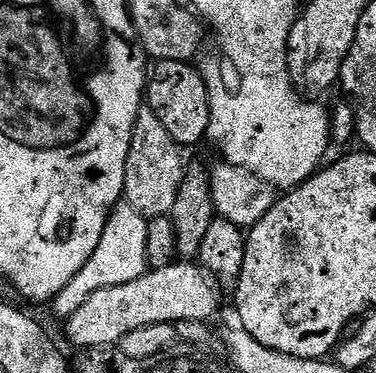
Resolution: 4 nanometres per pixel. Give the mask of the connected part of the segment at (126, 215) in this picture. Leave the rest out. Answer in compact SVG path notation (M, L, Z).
M120 201L119 205L112 210L107 218L105 232L101 232L101 244L97 244L97 252L89 256L85 268L65 284L65 288L55 299L55 314L60 320L66 320L85 304L85 300L93 292L101 288L113 288L117 284L129 284L129 280L137 280L141 275L146 274L149 267L147 265L147 224L148 219L137 212L127 201Z

